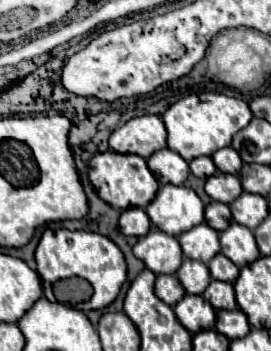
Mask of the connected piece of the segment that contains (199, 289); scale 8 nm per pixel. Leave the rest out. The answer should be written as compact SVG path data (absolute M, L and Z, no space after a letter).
M183 258L181 268L177 270L177 278L183 284L187 294L203 294L203 290L211 282L211 274L203 262Z

